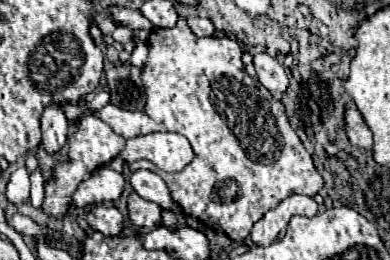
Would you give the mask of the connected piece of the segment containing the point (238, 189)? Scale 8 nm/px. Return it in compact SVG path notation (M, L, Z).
M180 18L174 28L152 30L148 38L148 48L150 54L142 70L142 82L146 88L146 108L142 112L130 112L114 104L106 104L102 110L94 112L94 116L104 120L116 134L122 136L140 136L150 132L184 134L190 140L196 156L182 172L170 174L146 160L132 162L132 172L140 168L158 174L166 182L172 200L182 208L186 216L200 220L212 230L224 230L226 236L230 236L234 242L242 242L250 234L252 226L290 194L316 196L322 190L324 180L314 168L312 156L306 152L298 134L290 126L282 102L270 92L266 92L258 78L248 76L242 64L242 48L236 40L224 34L198 38L192 34L186 20Z

